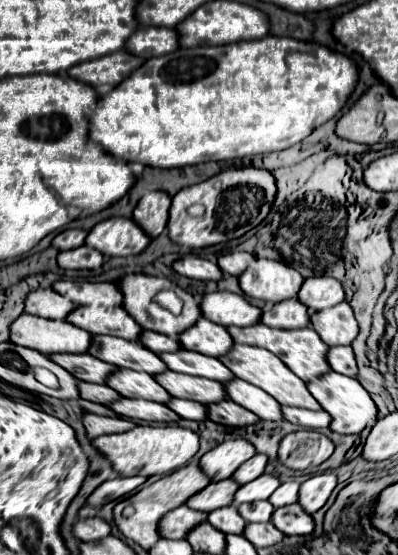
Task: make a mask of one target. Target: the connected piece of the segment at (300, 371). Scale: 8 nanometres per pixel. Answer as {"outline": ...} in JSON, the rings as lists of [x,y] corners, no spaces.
{"outline":[[[256,323],[256,325],[250,325],[250,327],[226,327],[226,329],[228,329],[228,333],[230,333],[234,343],[262,347],[262,349],[268,349],[270,353],[274,353],[276,357],[280,357],[282,363],[286,363],[286,367],[294,375],[298,375],[302,381],[316,379],[316,377],[320,377],[320,375],[330,371],[330,367],[326,363],[328,345],[318,337],[318,333],[312,327],[284,331],[284,329],[272,329],[272,327],[266,327],[262,323]]]}

